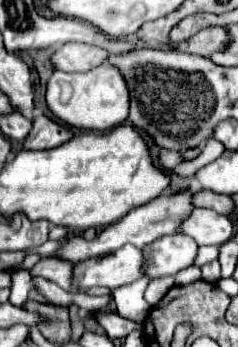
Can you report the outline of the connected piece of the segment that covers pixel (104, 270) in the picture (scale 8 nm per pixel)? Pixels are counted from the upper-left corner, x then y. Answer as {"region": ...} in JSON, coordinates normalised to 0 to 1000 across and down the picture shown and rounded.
{"region":[[[525,706],[492,729],[458,729],[441,741],[391,741],[307,764],[298,816],[332,839],[382,827],[492,833],[601,798],[592,769],[601,769],[592,723],[559,706]]]}

